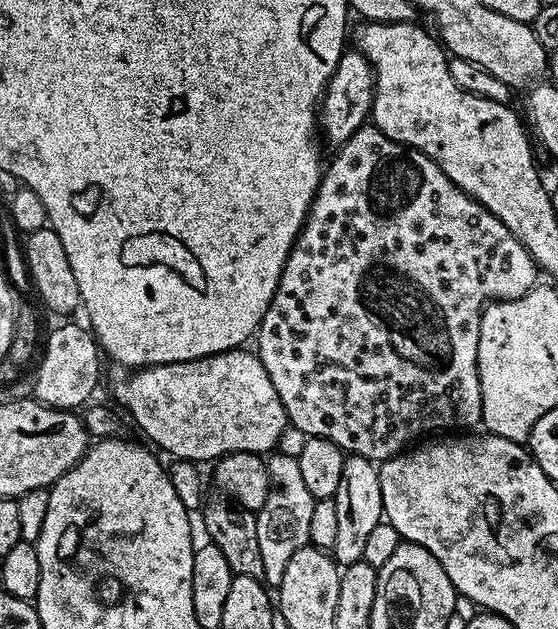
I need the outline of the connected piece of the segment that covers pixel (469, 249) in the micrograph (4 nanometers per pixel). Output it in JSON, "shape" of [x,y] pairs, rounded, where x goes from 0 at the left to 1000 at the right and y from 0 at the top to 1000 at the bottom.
{"shape":[[[670,197],[649,199],[616,231],[606,232],[599,242],[600,251],[590,256],[581,270],[579,283],[572,288],[572,300],[565,307],[565,315],[557,324],[557,337],[550,340],[550,353],[543,358],[543,369],[538,370],[527,393],[522,394],[522,404],[507,426],[496,463],[489,469],[489,475],[482,482],[482,488],[464,515],[461,525],[461,542],[464,536],[461,564],[471,572],[475,590],[482,590],[482,603],[489,603],[489,615],[496,615],[496,628],[514,655],[514,668],[527,680],[550,690],[552,695],[573,695],[575,698],[590,698],[597,704],[604,704],[616,722],[652,727],[663,733],[685,736],[701,727],[710,727],[713,720],[724,719],[738,704],[749,703],[753,700],[749,695],[756,688],[780,688],[785,682],[844,685],[849,684],[844,682],[849,676],[857,677],[864,671],[866,636],[862,634],[862,609],[858,607],[858,585],[855,583],[855,545],[858,544],[858,521],[862,520],[866,493],[882,479],[918,479],[934,469],[941,469],[950,459],[961,458],[959,434],[962,436],[962,423],[948,405],[948,399],[941,399],[941,393],[934,393],[934,386],[919,374],[919,367],[912,367],[912,361],[905,361],[905,355],[898,355],[898,348],[891,348],[891,342],[878,339],[867,326],[855,323],[839,307],[821,300],[805,285],[805,278],[797,278],[797,272],[790,272],[790,266],[783,266],[783,259],[776,259],[776,253],[769,253],[754,240],[720,231],[717,224],[697,221],[681,205],[674,205]]]}

